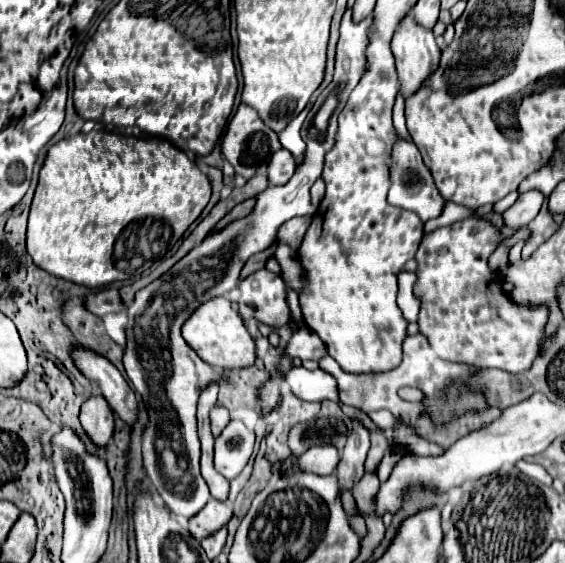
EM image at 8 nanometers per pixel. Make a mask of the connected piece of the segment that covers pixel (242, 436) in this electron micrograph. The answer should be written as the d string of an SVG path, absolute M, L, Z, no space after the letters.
M230 421L220 437L216 437L214 465L226 479L234 479L246 467L252 449L254 431L250 431L242 421Z

